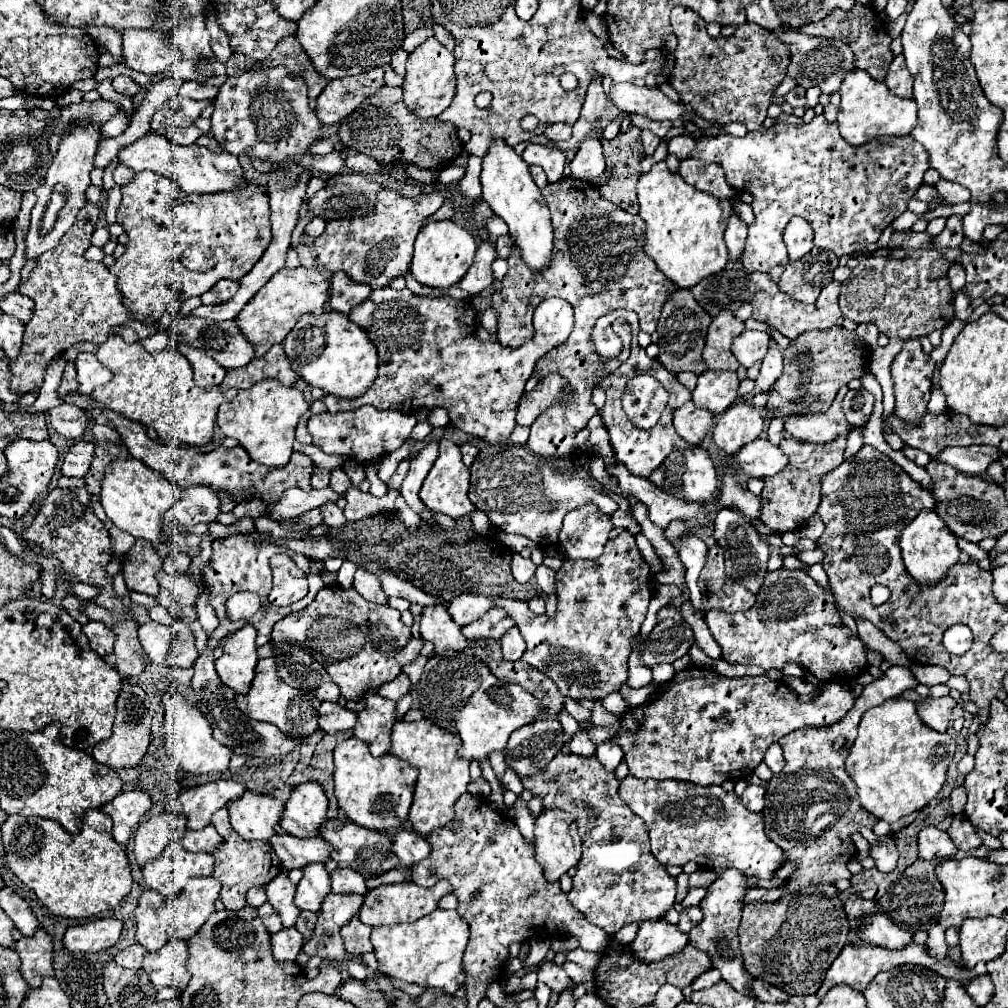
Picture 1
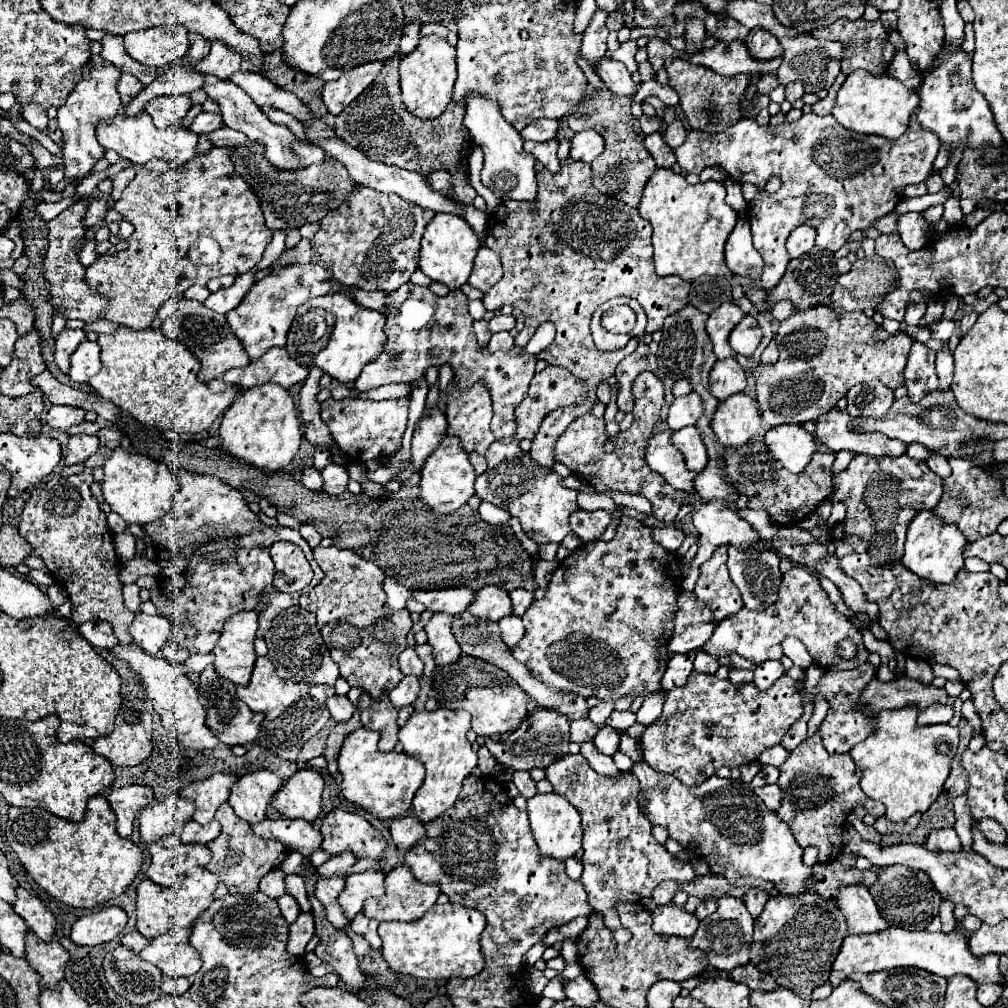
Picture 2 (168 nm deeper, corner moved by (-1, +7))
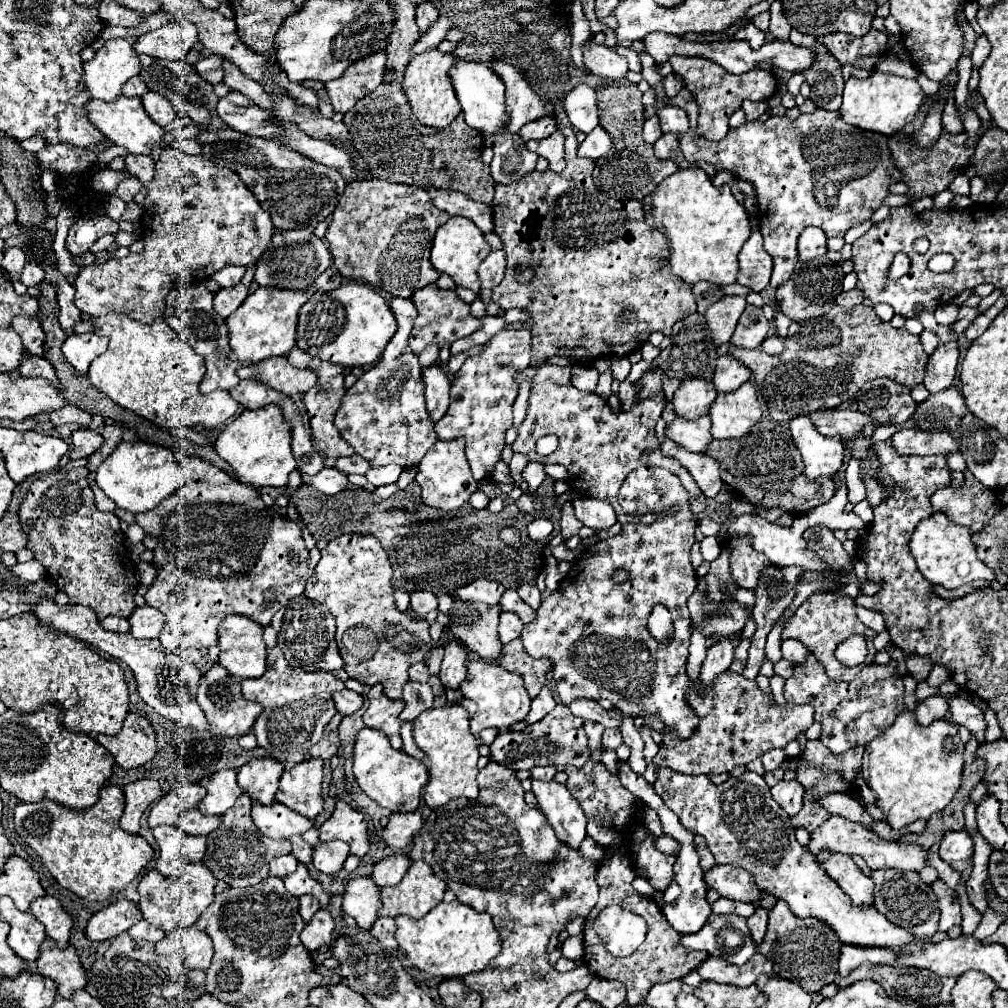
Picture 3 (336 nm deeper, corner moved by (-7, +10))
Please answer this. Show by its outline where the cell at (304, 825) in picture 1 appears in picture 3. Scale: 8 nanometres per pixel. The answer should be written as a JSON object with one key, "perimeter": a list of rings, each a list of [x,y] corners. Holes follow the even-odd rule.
{"perimeter":[[[308,758],[280,778],[276,802],[314,820],[322,812],[322,758]]]}

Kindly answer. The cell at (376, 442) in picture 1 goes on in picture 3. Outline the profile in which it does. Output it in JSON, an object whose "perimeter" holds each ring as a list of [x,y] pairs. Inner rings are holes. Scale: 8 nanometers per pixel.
{"perimeter":[[[400,296],[390,298],[388,306],[396,316],[398,330],[382,352],[380,362],[366,370],[358,382],[346,390],[342,406],[336,410],[334,424],[356,454],[360,454],[372,466],[400,464],[404,468],[412,468],[418,466],[422,456],[436,442],[436,432],[434,426],[426,422],[422,368],[406,344],[418,312],[412,300]]]}

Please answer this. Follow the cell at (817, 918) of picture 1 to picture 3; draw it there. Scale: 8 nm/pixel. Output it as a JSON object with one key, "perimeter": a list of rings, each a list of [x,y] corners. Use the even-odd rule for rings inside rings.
{"perimeter":[[[778,900],[770,910],[768,930],[758,952],[772,962],[780,978],[800,984],[806,992],[818,992],[822,986],[834,982],[838,974],[840,946],[842,942],[826,922],[818,918],[798,918],[790,912],[786,902]]]}

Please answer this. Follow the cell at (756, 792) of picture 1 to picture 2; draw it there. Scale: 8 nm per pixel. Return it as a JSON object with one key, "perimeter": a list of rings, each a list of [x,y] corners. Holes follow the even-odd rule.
{"perimeter":[[[764,785],[760,789],[754,789],[754,793],[766,803],[770,811],[778,811],[782,805],[782,789],[778,785]]]}

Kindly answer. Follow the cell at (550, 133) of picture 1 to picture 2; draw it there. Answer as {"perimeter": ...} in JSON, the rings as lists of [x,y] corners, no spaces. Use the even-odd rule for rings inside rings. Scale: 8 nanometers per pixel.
{"perimeter":[[[536,119],[528,127],[524,127],[520,135],[524,141],[548,141],[556,137],[556,131],[558,131],[556,119]]]}

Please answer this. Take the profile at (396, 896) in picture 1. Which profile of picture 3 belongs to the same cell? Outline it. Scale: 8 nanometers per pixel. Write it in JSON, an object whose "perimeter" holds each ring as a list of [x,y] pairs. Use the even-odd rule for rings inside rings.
{"perimeter":[[[412,862],[400,884],[380,890],[382,908],[378,916],[410,916],[422,918],[438,902],[442,902],[446,882],[430,870],[426,862]]]}

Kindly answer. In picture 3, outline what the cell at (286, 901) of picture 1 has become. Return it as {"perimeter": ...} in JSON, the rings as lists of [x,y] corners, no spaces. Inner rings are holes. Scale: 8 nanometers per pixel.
{"perimeter":[[[298,864],[296,872],[284,878],[284,886],[286,886],[286,890],[288,890],[292,896],[312,894],[314,898],[318,898],[318,902],[320,902],[322,908],[326,908],[328,902],[330,902],[330,894],[320,888],[320,884],[308,874],[308,870],[306,870],[304,864]]]}

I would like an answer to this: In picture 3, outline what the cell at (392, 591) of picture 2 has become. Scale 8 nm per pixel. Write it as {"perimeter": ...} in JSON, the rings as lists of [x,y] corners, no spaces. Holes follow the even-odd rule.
{"perimeter":[[[410,592],[410,606],[420,616],[426,616],[438,606],[438,598],[432,592]]]}

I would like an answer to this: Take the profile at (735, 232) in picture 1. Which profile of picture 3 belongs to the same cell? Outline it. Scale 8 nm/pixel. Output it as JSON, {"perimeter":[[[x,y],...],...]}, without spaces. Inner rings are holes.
{"perimeter":[[[752,230],[750,238],[744,242],[738,254],[738,262],[740,262],[738,284],[748,286],[754,292],[760,292],[770,284],[772,258],[762,246],[760,230]]]}

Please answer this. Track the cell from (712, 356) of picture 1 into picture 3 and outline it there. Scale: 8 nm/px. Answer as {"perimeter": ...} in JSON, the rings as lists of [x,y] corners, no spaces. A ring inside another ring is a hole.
{"perimeter":[[[724,296],[714,306],[710,306],[710,310],[706,310],[704,316],[708,328],[712,330],[712,340],[718,346],[730,342],[744,308],[746,308],[746,300],[742,296]]]}

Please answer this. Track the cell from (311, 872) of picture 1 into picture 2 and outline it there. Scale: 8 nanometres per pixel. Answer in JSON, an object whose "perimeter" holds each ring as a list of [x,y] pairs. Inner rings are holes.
{"perimeter":[[[346,875],[320,877],[316,883],[316,891],[314,891],[326,909],[328,921],[332,921],[332,925],[336,925],[338,929],[344,929],[350,923],[344,917],[344,911],[340,909],[340,903],[338,903],[338,895],[344,891],[344,879],[346,879]]]}

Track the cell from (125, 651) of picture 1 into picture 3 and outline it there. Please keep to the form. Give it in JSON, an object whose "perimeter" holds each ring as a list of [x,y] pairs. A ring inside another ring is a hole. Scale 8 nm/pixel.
{"perimeter":[[[76,468],[76,470],[58,470],[48,472],[40,478],[36,478],[26,494],[26,498],[20,504],[20,526],[28,536],[28,550],[34,552],[34,558],[44,564],[50,580],[58,586],[58,590],[66,592],[70,596],[70,604],[82,604],[96,612],[98,620],[106,616],[120,616],[128,618],[134,604],[134,594],[138,580],[134,576],[134,568],[128,556],[128,548],[124,544],[124,534],[118,526],[118,516],[114,512],[100,512],[94,502],[94,494],[88,486],[88,470]]]}

